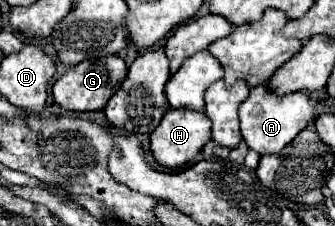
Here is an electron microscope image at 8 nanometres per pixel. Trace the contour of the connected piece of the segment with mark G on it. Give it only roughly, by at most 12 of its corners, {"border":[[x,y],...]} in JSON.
{"border":[[120,56],[82,60],[52,86],[64,110],[102,110],[126,78]]}

